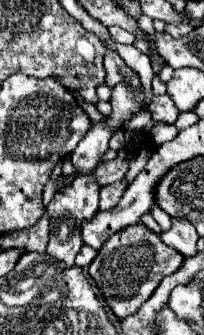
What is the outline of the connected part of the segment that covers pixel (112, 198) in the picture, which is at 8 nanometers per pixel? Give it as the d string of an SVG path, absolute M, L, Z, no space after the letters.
M120 180L120 182L114 182L114 184L108 184L108 186L104 186L102 190L100 190L100 210L110 210L110 208L114 208L118 202L120 202L120 198L122 198L122 194L124 194L124 190L128 188L128 180Z

